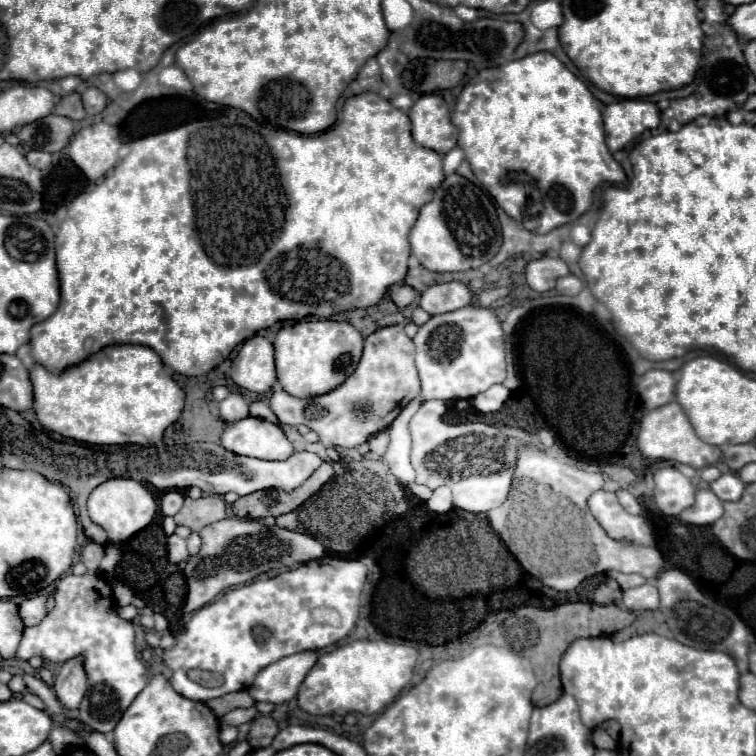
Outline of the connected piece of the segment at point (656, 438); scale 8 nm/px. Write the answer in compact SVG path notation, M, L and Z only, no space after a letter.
M669 402L665 406L657 408L657 410L647 412L641 418L637 448L649 460L675 460L675 462L687 464L687 466L697 468L697 470L701 470L701 468L705 468L709 464L715 464L721 458L721 448L703 442L695 434L695 430L691 428L687 416L683 414L683 410L681 410L681 406L677 402Z

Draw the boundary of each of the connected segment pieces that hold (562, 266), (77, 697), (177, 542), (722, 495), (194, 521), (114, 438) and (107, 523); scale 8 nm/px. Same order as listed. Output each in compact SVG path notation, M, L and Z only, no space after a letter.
M541 256L537 260L531 260L525 268L525 282L535 292L547 292L555 288L555 280L561 276L567 276L569 268L567 264L557 256Z
M75 658L73 662L65 662L55 678L53 690L59 698L59 702L67 708L67 710L77 710L85 690L87 690L87 682L85 682L85 670L81 666L81 658Z
M177 534L169 536L169 540L167 540L167 558L169 558L171 564L183 564L189 558L187 544Z
M727 472L727 474L721 474L715 482L711 482L709 488L719 500L739 500L745 484L737 478L737 474Z
M203 496L199 500L185 498L183 508L175 514L175 522L191 528L193 532L201 532L207 524L227 518L227 504L221 496Z
M107 346L93 354L89 360L67 368L61 376L53 376L43 366L35 364L31 370L31 382L35 392L37 420L51 432L65 438L73 438L87 444L157 444L165 430L179 420L185 406L185 392L167 372L159 354L149 346Z
M113 478L109 482L99 484L91 492L91 496L87 500L87 512L89 512L89 518L107 532L107 542L103 544L103 560L101 560L99 572L111 574L121 560L119 544L129 540L133 534L137 534L139 530L143 530L145 526L151 524L151 520L155 518L155 512L157 512L157 504L155 504L155 498L151 496L151 492L141 482L133 482L131 478Z

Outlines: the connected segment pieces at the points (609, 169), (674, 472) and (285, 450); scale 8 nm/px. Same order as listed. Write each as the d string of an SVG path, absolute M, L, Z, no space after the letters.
M537 52L531 56L525 56L521 60L513 60L507 62L503 66L495 66L495 68L485 68L481 70L473 80L469 80L469 84L461 90L455 110L451 114L451 122L459 128L459 142L457 146L465 152L467 162L471 164L473 174L477 176L477 180L487 188L487 192L493 196L493 200L505 210L507 216L511 216L513 220L523 222L523 226L531 232L537 234L547 234L557 226L575 222L583 212L589 210L591 206L591 196L593 190L601 184L601 182L623 182L625 180L625 172L621 168L619 162L615 162L615 158L611 156L611 152L607 150L605 144L605 132L603 132L603 120L601 120L601 110L599 110L599 102L593 98L593 94L589 92L589 88L575 76L571 74L563 62L559 62L551 52Z
M659 468L655 472L653 500L665 516L677 516L681 510L689 508L695 498L695 488L689 478L685 478L677 468Z
M253 416L227 424L221 436L221 446L229 452L263 460L285 460L293 454L291 442L277 424Z

